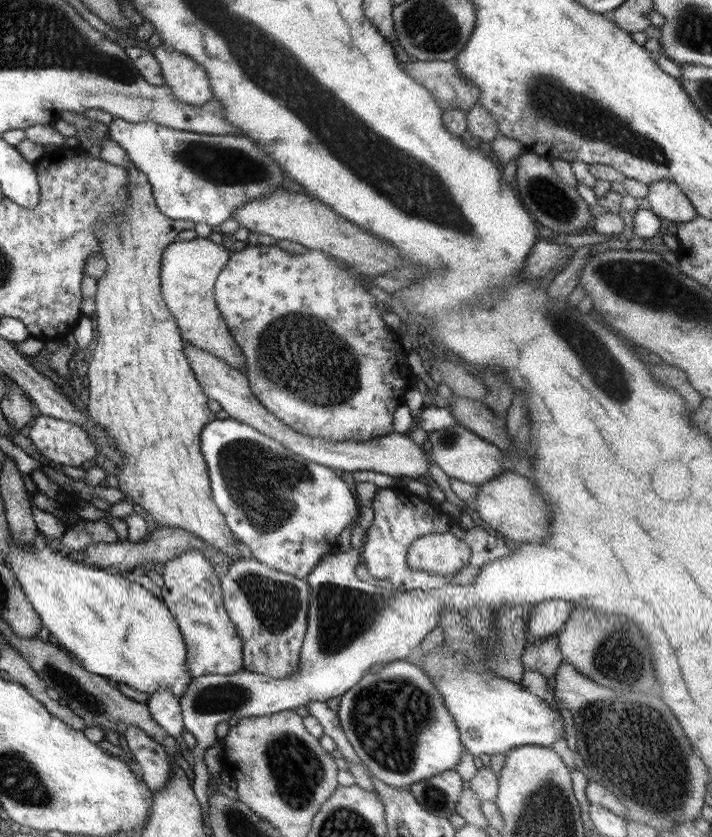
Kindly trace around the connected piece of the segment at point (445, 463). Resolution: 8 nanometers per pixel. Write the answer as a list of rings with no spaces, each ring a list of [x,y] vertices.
[[[459,424],[451,428],[427,433],[426,439],[431,444],[430,456],[433,462],[448,476],[467,484],[485,484],[506,470],[504,453],[490,442],[475,436]]]

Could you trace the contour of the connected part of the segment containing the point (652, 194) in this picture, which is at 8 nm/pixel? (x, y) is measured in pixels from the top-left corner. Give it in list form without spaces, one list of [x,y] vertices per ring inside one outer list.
[[[656,180],[648,185],[646,196],[651,212],[677,224],[695,218],[696,212],[683,191],[668,180]]]

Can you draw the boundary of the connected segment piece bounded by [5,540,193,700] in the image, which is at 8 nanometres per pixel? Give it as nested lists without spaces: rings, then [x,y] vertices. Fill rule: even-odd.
[[[41,540],[27,550],[11,542],[8,544],[10,545],[5,556],[5,567],[15,575],[31,608],[39,615],[43,628],[47,628],[49,635],[64,652],[76,659],[87,672],[128,684],[148,696],[155,689],[169,689],[170,694],[178,700],[188,680],[193,676],[184,669],[185,644],[173,615],[161,598],[153,597],[141,585],[130,582],[121,575],[69,560],[67,556],[54,552]]]

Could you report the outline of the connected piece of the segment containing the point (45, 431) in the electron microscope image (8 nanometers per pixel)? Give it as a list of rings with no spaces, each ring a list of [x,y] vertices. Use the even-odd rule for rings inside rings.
[[[39,415],[31,421],[28,437],[39,454],[60,465],[78,466],[95,457],[88,434],[76,424]]]

